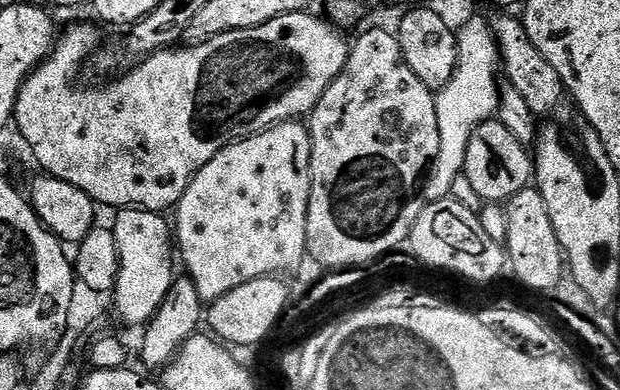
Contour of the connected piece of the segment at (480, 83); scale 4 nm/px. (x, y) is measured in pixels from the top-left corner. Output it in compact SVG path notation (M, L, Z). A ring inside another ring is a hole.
M485 18L471 19L457 31L459 41L459 60L453 77L437 92L437 129L441 133L441 149L431 163L431 169L425 176L422 194L428 200L448 198L453 181L463 174L465 149L469 147L469 137L475 127L487 119L496 118L499 110L500 80L495 79L495 71L500 70L499 47L495 35L491 32L490 22Z

